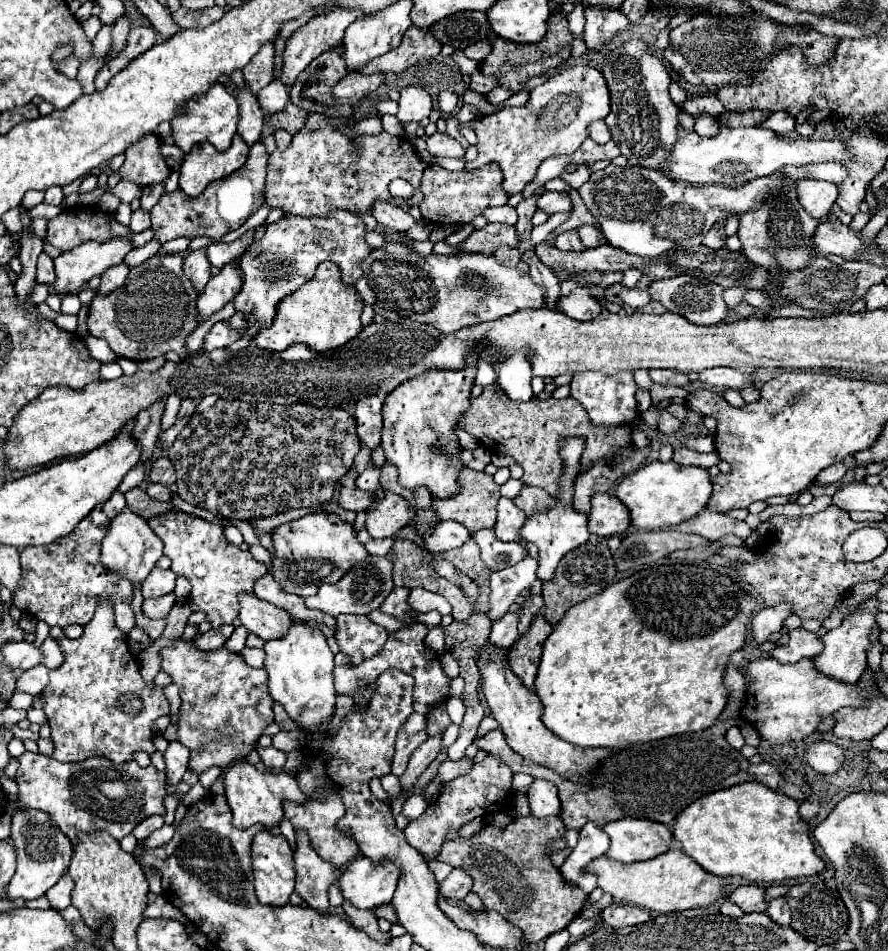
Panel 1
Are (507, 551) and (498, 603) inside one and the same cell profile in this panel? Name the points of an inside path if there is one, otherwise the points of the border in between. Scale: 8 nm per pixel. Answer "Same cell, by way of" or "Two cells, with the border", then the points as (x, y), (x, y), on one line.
Two cells, with the border (490, 572), (504, 570), (505, 568), (509, 568), (509, 566), (514, 566), (515, 564), (522, 562), (522, 559), (528, 558), (530, 556)

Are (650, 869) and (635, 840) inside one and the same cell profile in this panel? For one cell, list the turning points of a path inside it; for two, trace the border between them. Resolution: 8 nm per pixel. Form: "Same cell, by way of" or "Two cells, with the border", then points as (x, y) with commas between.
Two cells, with the border (606, 855), (614, 861), (632, 864), (633, 862), (644, 862), (645, 860), (656, 858), (659, 854), (664, 854), (667, 850), (675, 847)

